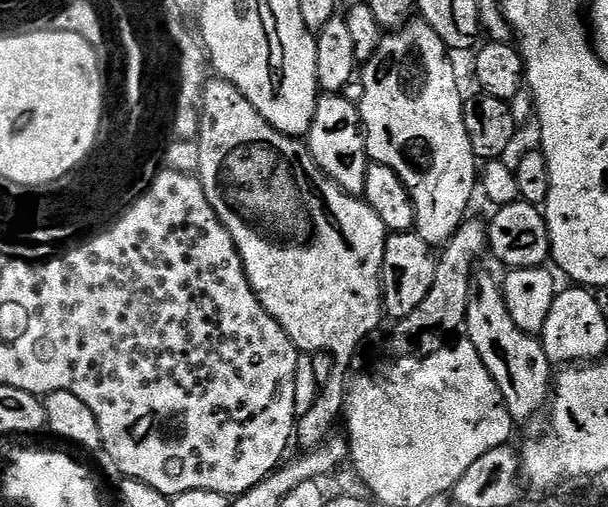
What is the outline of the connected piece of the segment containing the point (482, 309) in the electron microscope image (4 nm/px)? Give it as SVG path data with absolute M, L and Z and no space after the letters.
M476 271L471 278L469 290L469 306L467 307L466 339L477 346L477 354L481 354L481 362L485 362L485 370L497 382L497 390L501 390L501 398L505 398L505 406L509 410L512 421L531 420L535 412L548 407L549 397L553 392L553 365L545 354L542 343L532 333L521 330L513 318L509 318L509 310L505 306L503 289L498 279L494 280L487 272Z

